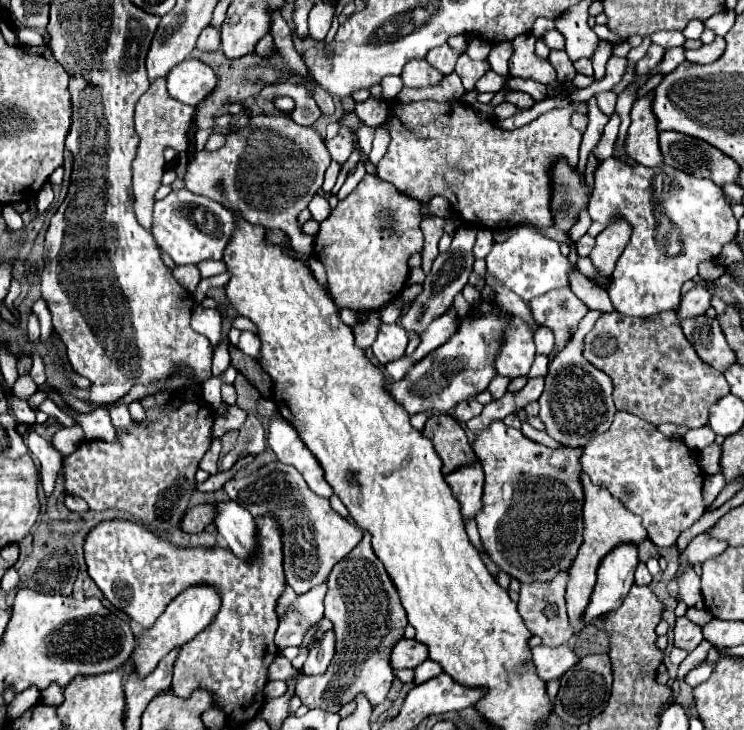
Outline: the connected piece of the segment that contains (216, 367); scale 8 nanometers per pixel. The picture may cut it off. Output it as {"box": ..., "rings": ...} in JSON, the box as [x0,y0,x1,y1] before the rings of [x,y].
{"box":[212,335,230,375],"rings":[[[226,335],[224,341],[214,349],[214,357],[212,357],[212,373],[214,375],[220,375],[230,363],[230,357],[228,357],[229,344],[230,340],[228,335]]]}

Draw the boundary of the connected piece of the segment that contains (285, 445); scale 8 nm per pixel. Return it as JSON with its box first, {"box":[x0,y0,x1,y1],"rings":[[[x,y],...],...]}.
{"box":[256,397,332,499],"rings":[[[260,397],[256,401],[256,411],[260,417],[268,419],[270,423],[268,447],[276,453],[278,461],[296,467],[316,495],[330,499],[332,487],[324,479],[324,471],[320,463],[316,461],[316,457],[312,457],[310,449],[300,441],[296,429],[292,429],[292,425],[288,425],[288,421],[280,417],[274,401],[268,397]]]}

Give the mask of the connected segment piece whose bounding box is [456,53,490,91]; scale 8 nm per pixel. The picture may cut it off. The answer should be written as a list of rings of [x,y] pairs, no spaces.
[[[466,53],[458,59],[458,63],[456,63],[456,73],[460,75],[460,79],[462,79],[462,85],[464,85],[464,89],[466,91],[472,91],[474,89],[474,85],[476,85],[476,81],[484,75],[484,71],[488,71],[490,69],[490,65],[488,65],[488,61],[472,61]]]

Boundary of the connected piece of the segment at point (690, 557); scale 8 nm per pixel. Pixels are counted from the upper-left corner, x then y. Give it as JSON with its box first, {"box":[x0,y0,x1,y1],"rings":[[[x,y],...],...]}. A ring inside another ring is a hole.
{"box":[680,533,728,567],"rings":[[[700,533],[698,537],[692,539],[692,543],[686,547],[686,551],[680,555],[680,567],[684,567],[686,563],[700,567],[702,561],[706,561],[708,557],[714,557],[718,553],[722,553],[728,545],[724,545],[724,541],[712,541],[706,537],[706,533]]]}

